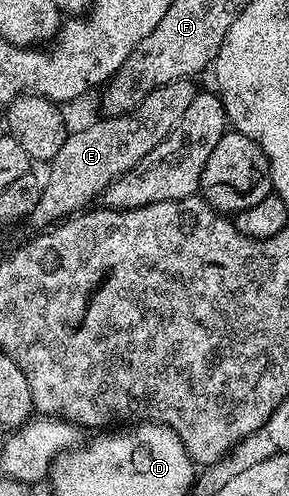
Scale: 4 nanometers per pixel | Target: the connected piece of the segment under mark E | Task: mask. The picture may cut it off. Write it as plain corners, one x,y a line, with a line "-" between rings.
191,79
165,83
165,87
157,87
157,91
149,91
149,95
145,95
145,99
141,99
141,103
137,103
137,107
133,107
128,113
122,113
116,117
107,115
102,118
104,121
95,121
92,125
77,130
76,133
75,130
68,132
65,143
61,143
61,151
57,151
57,155
49,163
48,169
51,170
47,173
47,181
45,177
45,184
39,190
37,207
33,207
29,218
30,224
43,225
39,227
50,226
52,223
74,217
93,203
90,201
95,200
96,202
102,198
109,183
125,175
129,167
141,163
141,159
145,159
145,155
149,155
149,151
153,151
157,143
164,141
169,131
177,127
177,123
181,123
181,115
185,115
189,103
193,103
195,98
197,92
195,83

